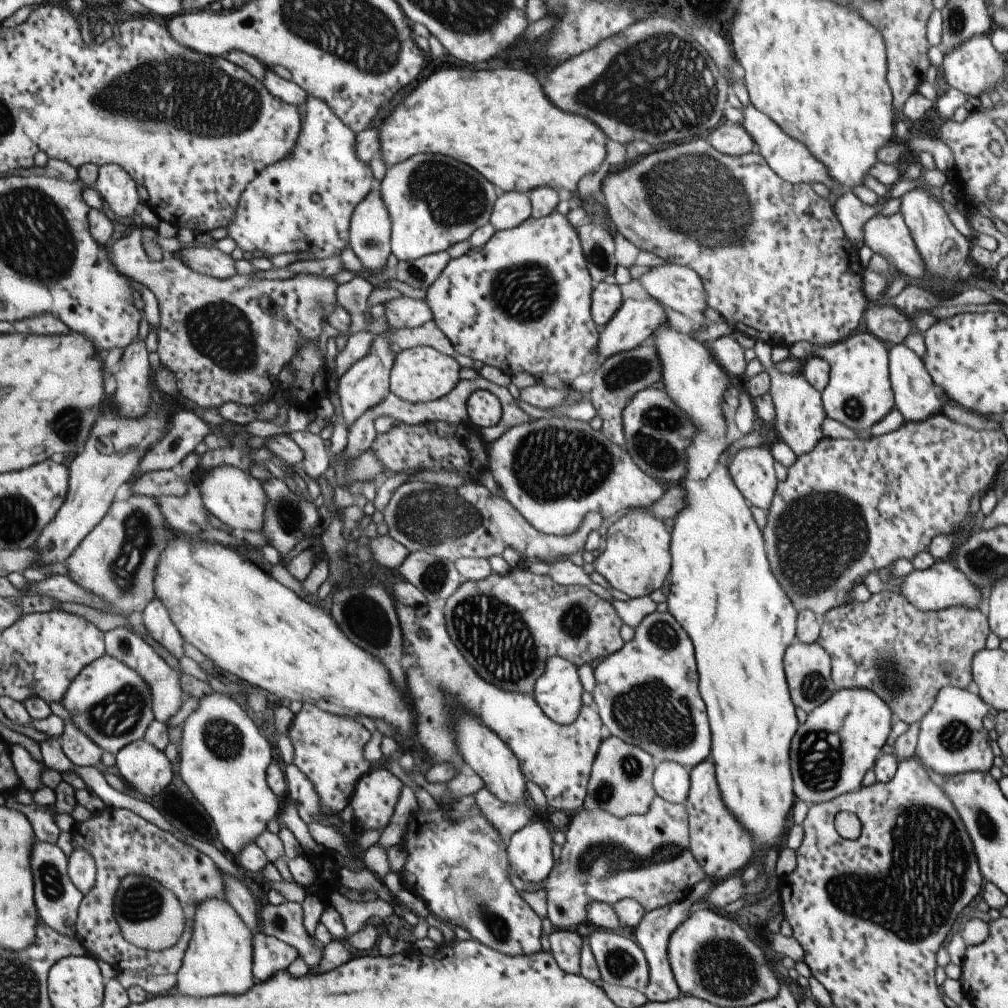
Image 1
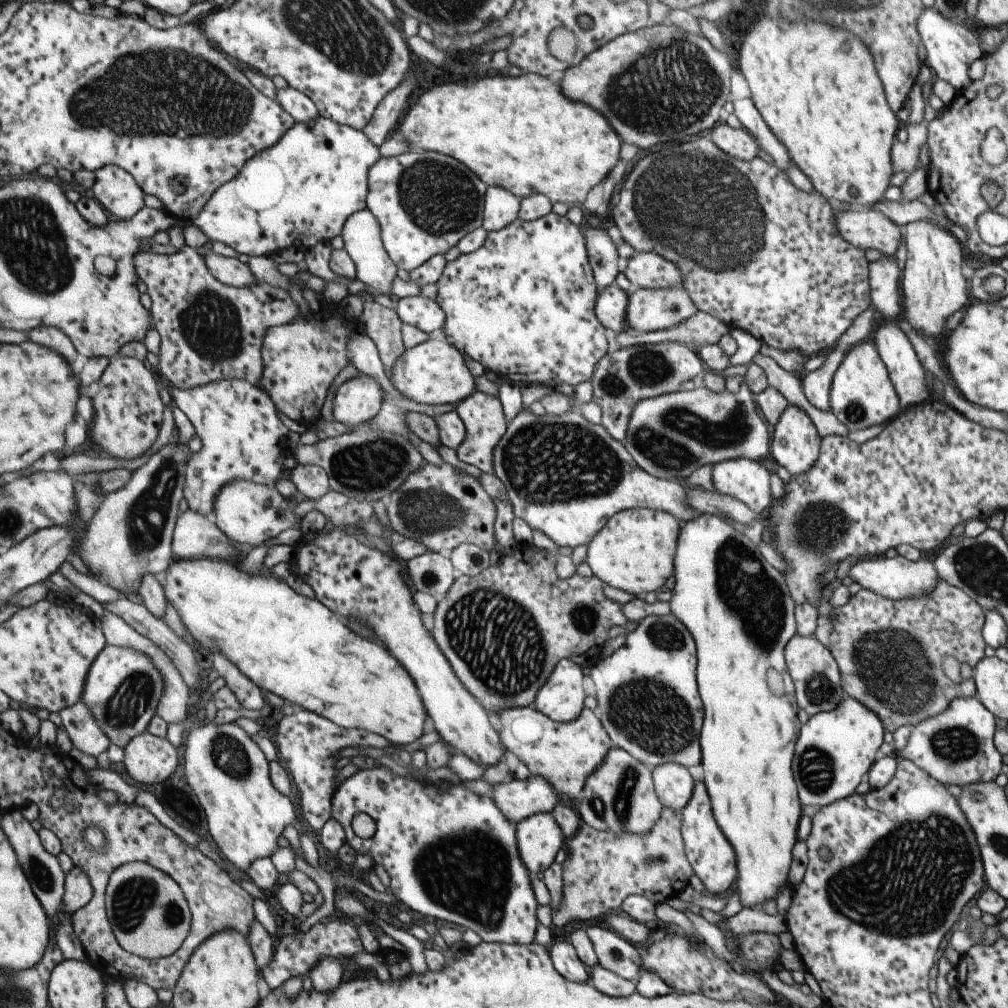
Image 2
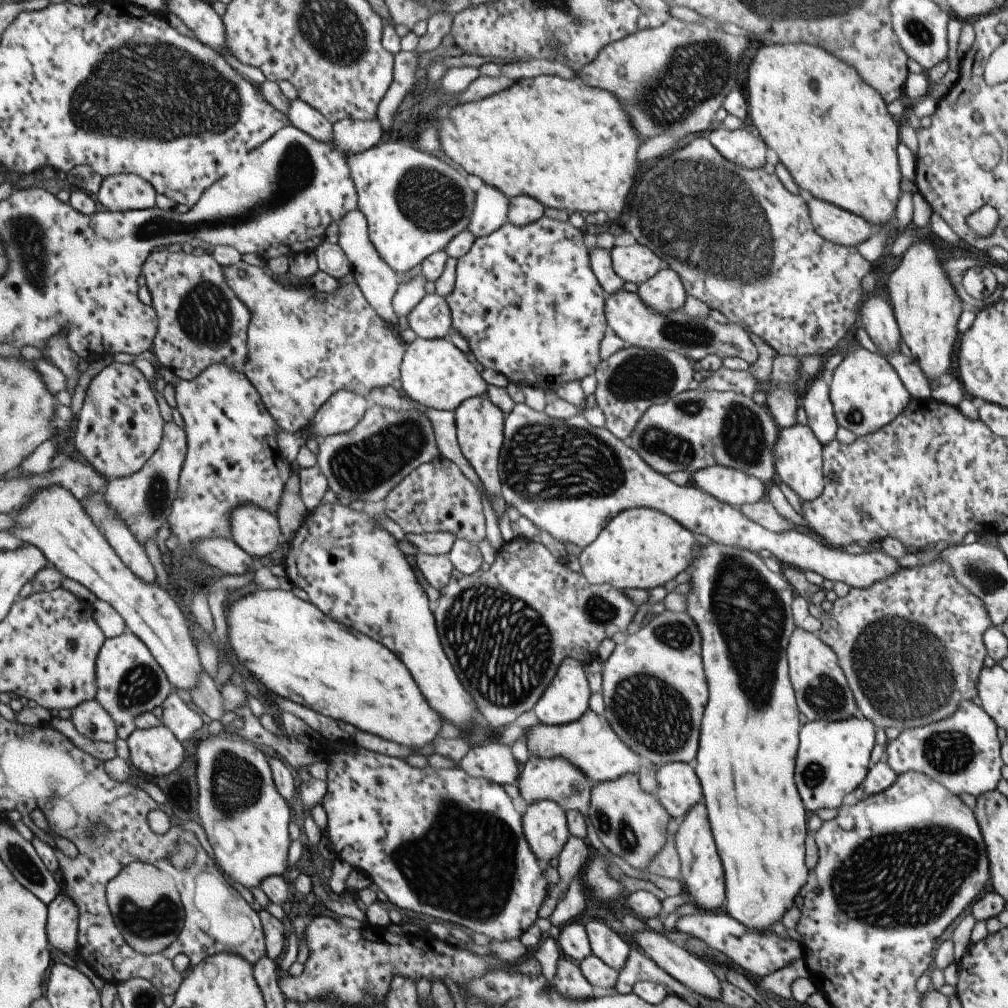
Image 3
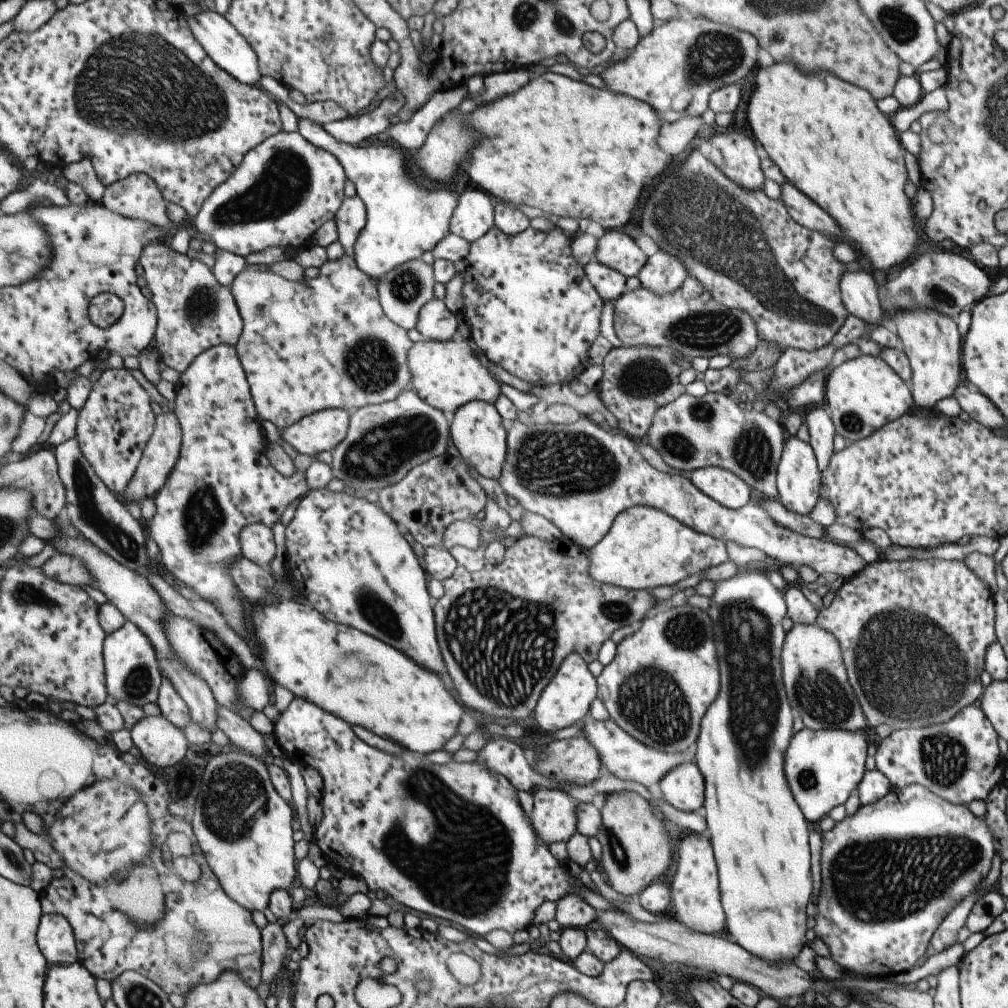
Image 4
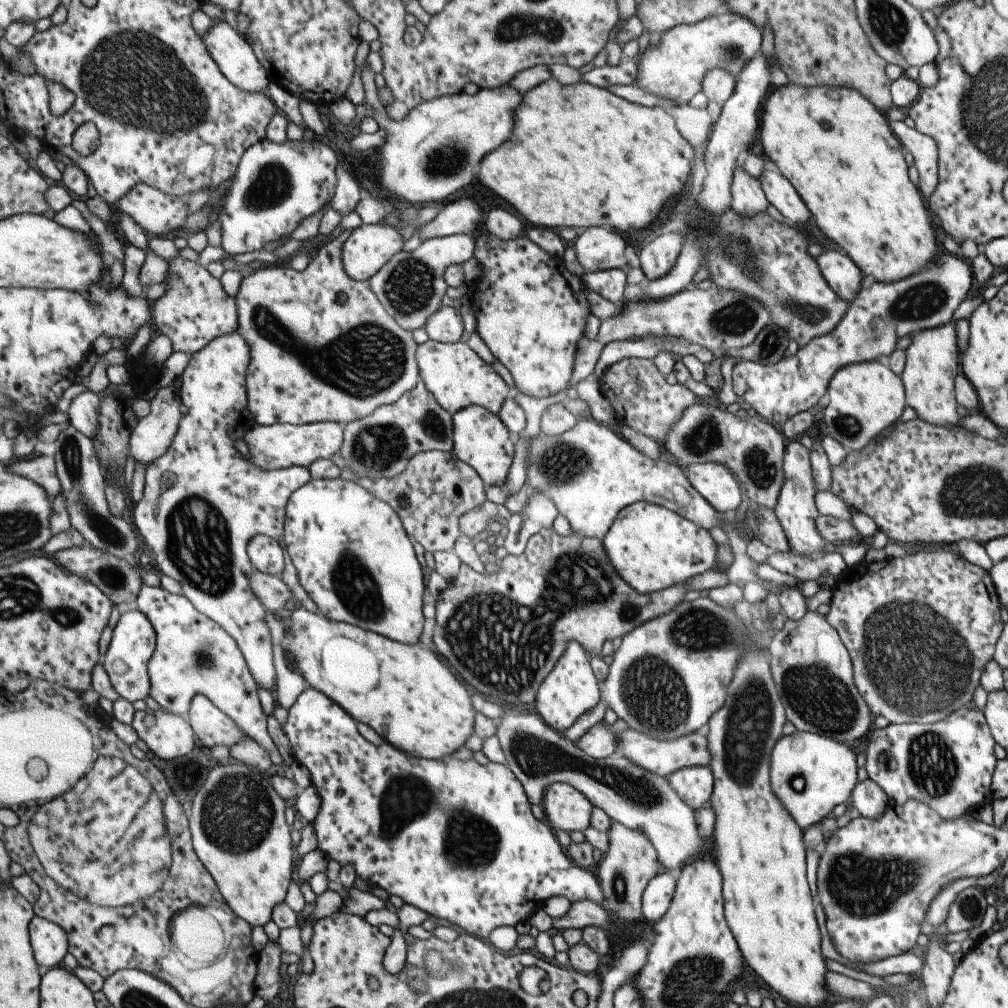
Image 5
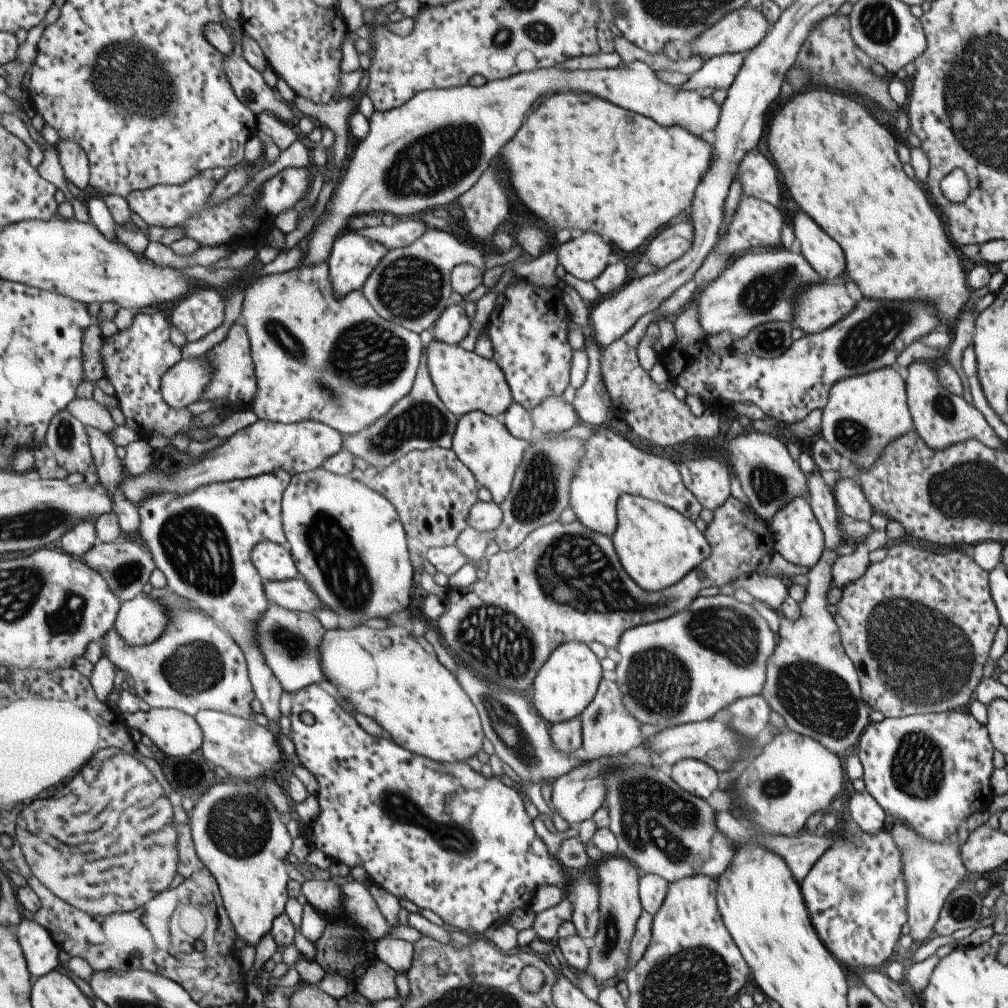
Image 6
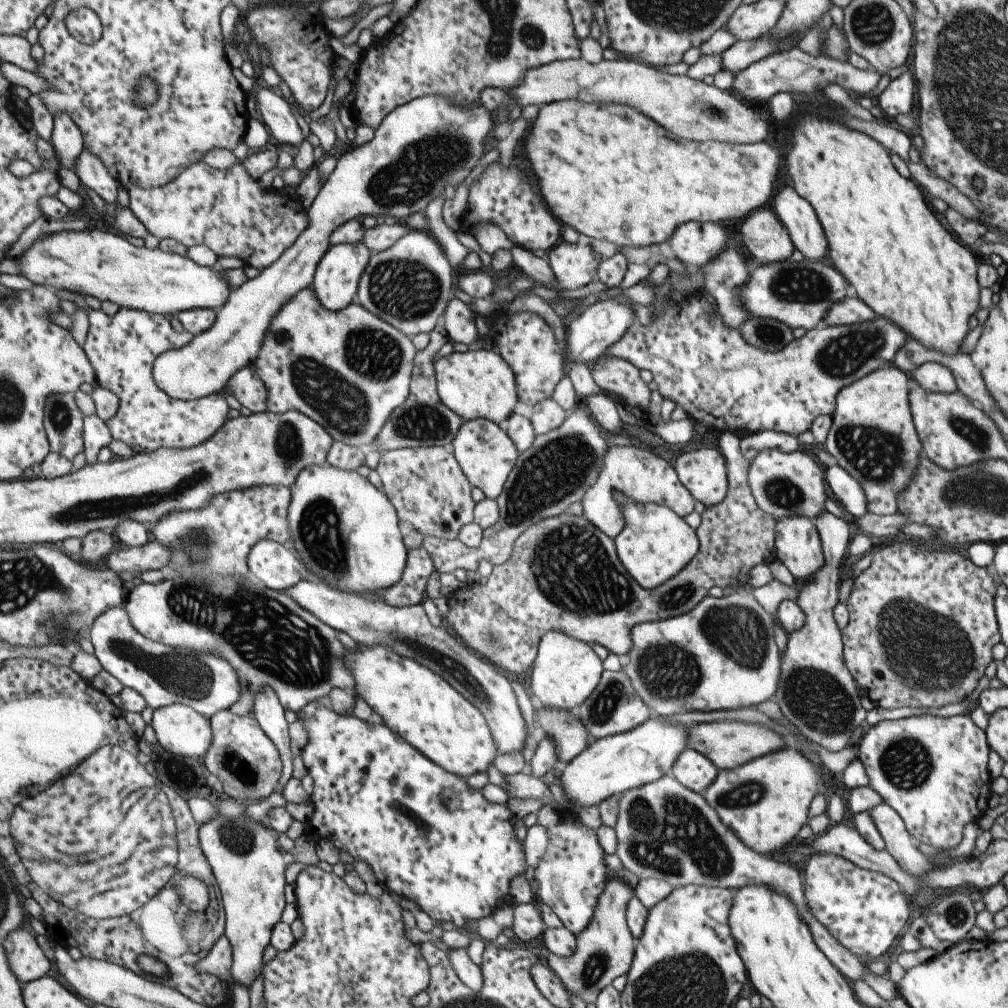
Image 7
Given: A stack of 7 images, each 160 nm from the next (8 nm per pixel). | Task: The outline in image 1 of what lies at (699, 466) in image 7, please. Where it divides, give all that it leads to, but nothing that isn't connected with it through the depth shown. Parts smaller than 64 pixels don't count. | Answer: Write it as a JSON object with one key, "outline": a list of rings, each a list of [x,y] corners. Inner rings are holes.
{"outline":[[[759,445],[737,450],[728,464],[729,474],[741,496],[764,511],[769,508],[778,484],[773,461],[767,446]]]}

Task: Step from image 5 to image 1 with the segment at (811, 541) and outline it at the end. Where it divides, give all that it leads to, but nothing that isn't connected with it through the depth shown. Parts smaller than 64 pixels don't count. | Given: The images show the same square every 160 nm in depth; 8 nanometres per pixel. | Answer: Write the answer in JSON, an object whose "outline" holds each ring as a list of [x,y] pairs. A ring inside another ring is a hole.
{"outline":[[[762,340],[755,341],[753,345],[755,357],[763,370],[769,375],[769,393],[774,408],[773,428],[778,439],[787,443],[787,446],[796,454],[796,458],[803,453],[809,452],[815,443],[821,439],[821,423],[825,420],[820,392],[817,392],[805,380],[801,372],[781,373],[773,368],[770,358],[771,346]]]}

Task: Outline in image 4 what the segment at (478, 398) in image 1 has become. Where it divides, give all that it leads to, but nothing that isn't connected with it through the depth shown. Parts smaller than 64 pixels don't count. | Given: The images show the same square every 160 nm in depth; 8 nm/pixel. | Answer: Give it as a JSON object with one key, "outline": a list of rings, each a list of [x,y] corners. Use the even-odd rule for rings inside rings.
{"outline":[[[483,401],[466,402],[454,412],[448,429],[450,438],[465,464],[472,466],[481,476],[497,480],[507,451],[507,432],[497,409],[491,403]]]}

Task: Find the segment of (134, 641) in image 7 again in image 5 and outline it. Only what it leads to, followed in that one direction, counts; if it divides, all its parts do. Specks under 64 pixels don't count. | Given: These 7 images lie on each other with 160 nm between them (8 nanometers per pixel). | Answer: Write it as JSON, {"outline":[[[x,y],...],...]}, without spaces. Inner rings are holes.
{"outline":[[[141,583],[135,602],[137,610],[147,618],[155,635],[147,666],[150,682],[148,696],[168,713],[185,718],[193,696],[202,694],[225,716],[234,720],[245,736],[262,746],[270,754],[271,763],[283,765],[265,729],[267,715],[258,701],[257,684],[235,641],[218,624],[202,615],[183,595],[174,595],[159,586]]]}

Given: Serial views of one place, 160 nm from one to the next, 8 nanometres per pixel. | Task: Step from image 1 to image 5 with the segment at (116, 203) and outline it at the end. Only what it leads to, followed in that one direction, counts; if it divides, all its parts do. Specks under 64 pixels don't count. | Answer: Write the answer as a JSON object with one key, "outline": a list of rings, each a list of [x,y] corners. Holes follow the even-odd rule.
{"outline":[[[137,183],[113,208],[133,217],[133,222],[153,237],[179,230],[188,215],[186,197],[169,195],[143,183]]]}

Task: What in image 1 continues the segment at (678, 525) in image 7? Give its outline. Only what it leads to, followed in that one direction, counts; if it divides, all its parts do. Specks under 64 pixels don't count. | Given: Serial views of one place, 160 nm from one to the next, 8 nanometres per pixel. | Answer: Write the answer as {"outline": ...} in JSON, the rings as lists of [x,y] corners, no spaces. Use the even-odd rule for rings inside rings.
{"outline":[[[629,510],[627,514],[612,520],[605,532],[605,546],[595,553],[591,563],[594,571],[603,576],[611,589],[627,594],[630,599],[647,597],[657,590],[670,569],[670,534],[664,521],[647,511]]]}

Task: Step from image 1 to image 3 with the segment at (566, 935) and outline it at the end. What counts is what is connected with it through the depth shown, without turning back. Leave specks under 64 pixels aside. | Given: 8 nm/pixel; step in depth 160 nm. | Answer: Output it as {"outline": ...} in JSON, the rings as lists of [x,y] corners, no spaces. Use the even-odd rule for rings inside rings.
{"outline":[[[567,957],[557,961],[552,986],[561,996],[570,999],[586,999],[593,994],[592,986],[581,974],[577,963],[571,962]]]}

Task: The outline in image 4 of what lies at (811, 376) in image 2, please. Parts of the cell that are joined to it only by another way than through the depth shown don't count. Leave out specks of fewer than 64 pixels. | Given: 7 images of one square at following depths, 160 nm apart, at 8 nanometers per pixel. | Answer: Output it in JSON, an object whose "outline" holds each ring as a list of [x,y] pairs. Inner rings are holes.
{"outline":[[[815,405],[804,414],[805,426],[808,430],[808,443],[813,449],[817,466],[825,470],[831,454],[833,454],[832,436],[834,426],[827,409]]]}

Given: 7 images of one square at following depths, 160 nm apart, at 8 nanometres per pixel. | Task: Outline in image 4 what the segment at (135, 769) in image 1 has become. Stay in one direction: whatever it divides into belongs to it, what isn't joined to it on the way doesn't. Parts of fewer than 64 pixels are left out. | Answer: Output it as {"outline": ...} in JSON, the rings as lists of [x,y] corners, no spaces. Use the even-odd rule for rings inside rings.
{"outline":[[[143,717],[131,730],[140,761],[155,768],[175,766],[187,752],[188,742],[180,729],[166,717]]]}

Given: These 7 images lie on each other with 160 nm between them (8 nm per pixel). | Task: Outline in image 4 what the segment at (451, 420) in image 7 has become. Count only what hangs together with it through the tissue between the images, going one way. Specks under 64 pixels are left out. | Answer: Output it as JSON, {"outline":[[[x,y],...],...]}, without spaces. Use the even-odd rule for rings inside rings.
{"outline":[[[413,390],[381,404],[356,408],[349,415],[345,438],[330,450],[332,478],[341,480],[347,492],[381,490],[398,483],[414,466],[446,452],[445,442],[449,429],[443,413],[422,401]]]}

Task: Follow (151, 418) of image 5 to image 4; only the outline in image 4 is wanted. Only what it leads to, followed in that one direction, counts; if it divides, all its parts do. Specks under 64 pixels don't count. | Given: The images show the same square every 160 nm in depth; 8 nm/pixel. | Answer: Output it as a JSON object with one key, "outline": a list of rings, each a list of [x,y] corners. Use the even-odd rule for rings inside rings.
{"outline":[[[161,412],[154,416],[153,432],[145,445],[143,454],[134,470],[131,482],[127,485],[127,488],[120,497],[125,504],[128,502],[139,504],[141,499],[153,499],[152,497],[160,492],[161,487],[165,484],[167,475],[171,472],[177,459],[179,459],[182,436],[180,423],[172,412]]]}

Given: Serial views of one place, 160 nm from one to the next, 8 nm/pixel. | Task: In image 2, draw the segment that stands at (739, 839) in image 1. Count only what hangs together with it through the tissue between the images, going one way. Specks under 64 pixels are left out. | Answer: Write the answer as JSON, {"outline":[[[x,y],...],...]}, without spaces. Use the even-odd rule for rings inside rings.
{"outline":[[[697,781],[693,784],[691,796],[680,813],[682,814],[680,833],[684,844],[684,853],[695,876],[701,880],[705,888],[704,893],[714,896],[725,892],[737,876],[735,854],[733,854],[731,844],[725,840],[725,836],[721,834],[721,830],[717,828],[717,824],[711,816],[709,800],[707,800],[707,794],[705,794],[705,788],[701,782]]]}

